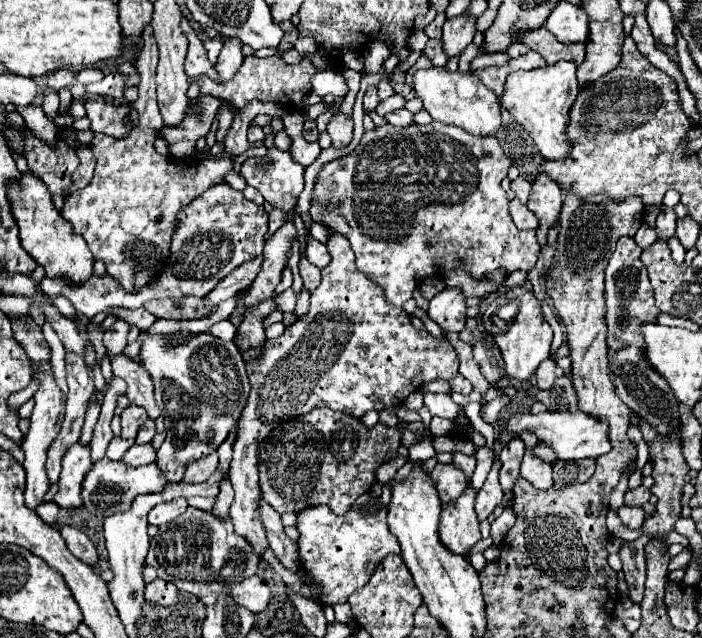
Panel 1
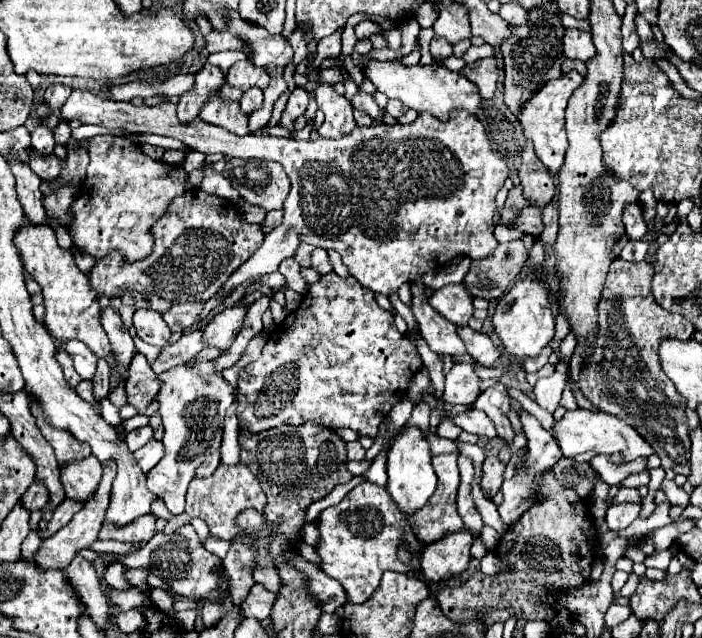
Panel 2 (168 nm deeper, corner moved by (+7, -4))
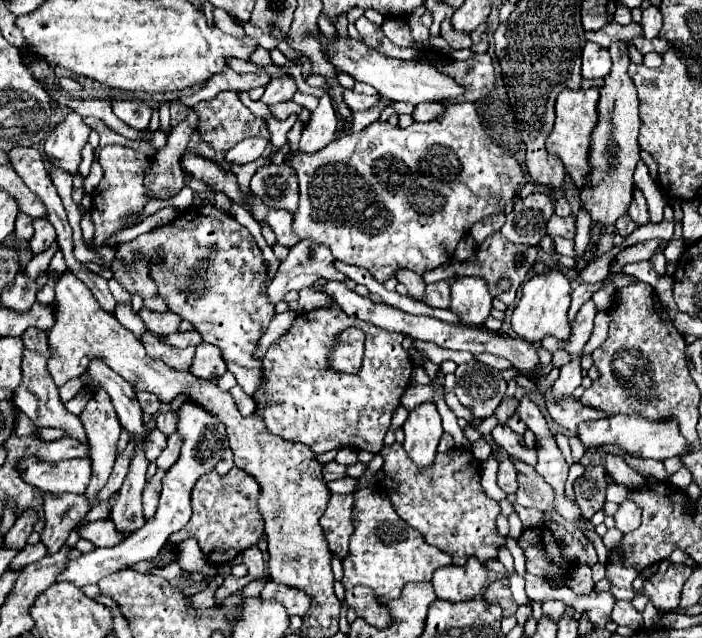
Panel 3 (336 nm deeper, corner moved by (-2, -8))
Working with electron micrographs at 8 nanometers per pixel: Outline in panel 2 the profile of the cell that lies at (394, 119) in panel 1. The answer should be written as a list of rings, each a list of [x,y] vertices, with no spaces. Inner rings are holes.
[[[357,92],[353,98],[351,98],[351,106],[369,114],[373,120],[377,120],[381,116],[381,108],[377,106],[373,94],[365,94],[365,92]]]

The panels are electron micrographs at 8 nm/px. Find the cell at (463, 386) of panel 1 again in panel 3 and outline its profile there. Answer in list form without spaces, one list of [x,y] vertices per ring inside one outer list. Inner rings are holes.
[[[460,364],[456,368],[456,396],[474,416],[488,418],[504,398],[506,382],[496,368],[486,364]]]

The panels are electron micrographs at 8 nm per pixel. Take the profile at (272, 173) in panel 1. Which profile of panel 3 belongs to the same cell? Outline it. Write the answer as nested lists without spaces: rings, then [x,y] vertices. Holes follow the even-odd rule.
[[[288,164],[258,168],[252,176],[250,188],[252,194],[270,208],[286,208],[292,214],[298,208],[298,178]]]

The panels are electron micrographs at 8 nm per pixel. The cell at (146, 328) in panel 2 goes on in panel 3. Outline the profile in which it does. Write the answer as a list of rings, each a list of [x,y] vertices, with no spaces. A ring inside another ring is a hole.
[[[190,330],[190,332],[174,332],[174,334],[166,334],[166,336],[160,336],[166,344],[170,344],[170,346],[176,346],[176,348],[186,348],[186,346],[196,346],[196,344],[200,344],[202,342],[202,336],[198,334],[198,332],[194,332],[194,330]]]

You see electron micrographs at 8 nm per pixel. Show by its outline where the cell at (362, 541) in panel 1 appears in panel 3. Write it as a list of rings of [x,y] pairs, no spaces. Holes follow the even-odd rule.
[[[366,486],[354,492],[354,534],[350,538],[348,556],[342,564],[342,584],[346,590],[354,586],[368,586],[378,596],[378,602],[386,604],[400,596],[406,582],[430,582],[432,572],[440,566],[452,564],[452,560],[436,546],[426,544],[422,534],[394,512],[386,492],[380,492],[376,486]]]

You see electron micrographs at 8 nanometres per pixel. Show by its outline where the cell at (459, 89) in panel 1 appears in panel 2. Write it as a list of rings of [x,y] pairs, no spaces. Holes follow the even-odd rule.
[[[367,58],[361,66],[361,72],[365,78],[369,78],[379,92],[383,92],[387,98],[397,98],[405,106],[417,110],[417,112],[429,112],[441,120],[447,120],[449,112],[455,108],[463,108],[471,114],[475,114],[481,106],[481,96],[477,92],[477,86],[469,82],[465,76],[459,72],[451,72],[445,66],[439,64],[415,64],[415,66],[405,66],[399,60],[375,60]]]

